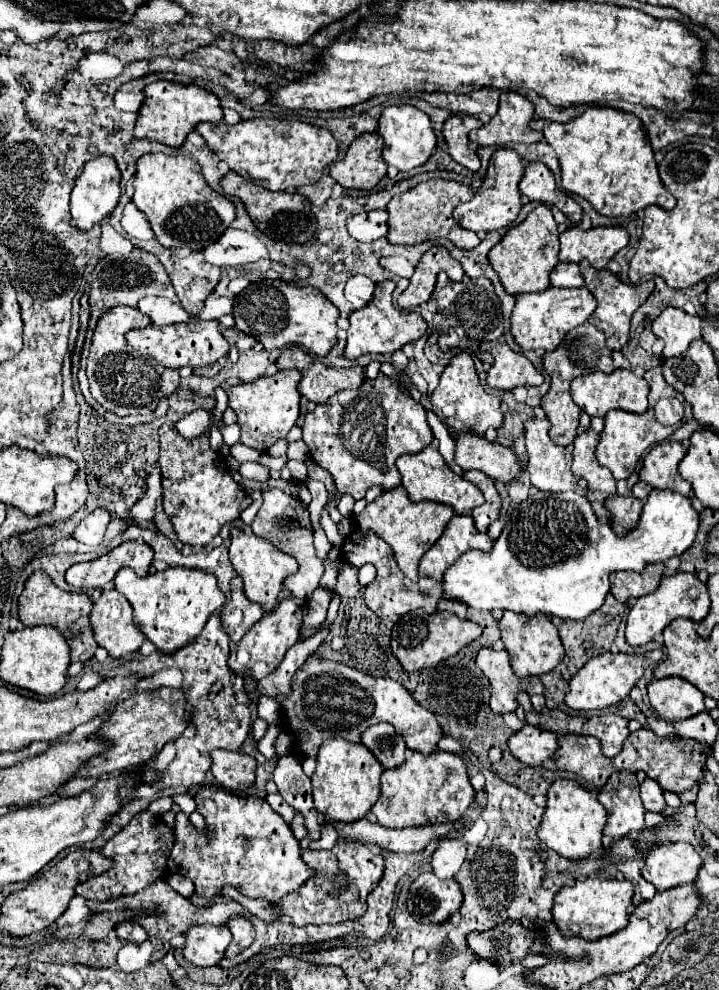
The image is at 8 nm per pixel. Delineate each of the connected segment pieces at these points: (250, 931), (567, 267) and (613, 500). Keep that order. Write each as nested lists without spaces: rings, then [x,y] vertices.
[[[234,916],[234,918],[230,918],[226,922],[226,928],[232,932],[234,938],[232,938],[232,942],[230,942],[230,946],[228,946],[224,956],[226,958],[234,958],[236,954],[240,954],[242,950],[246,950],[252,944],[252,940],[254,940],[254,926],[252,926],[252,922],[248,918]]]
[[[572,262],[556,264],[556,268],[550,274],[550,282],[552,282],[552,286],[558,286],[558,288],[582,288],[582,286],[586,286],[584,278],[578,270],[578,264],[572,264]]]
[[[616,494],[616,496],[610,496],[610,500],[606,500],[606,508],[612,512],[612,520],[610,520],[612,530],[618,534],[626,534],[640,520],[642,500],[638,500],[634,496]]]

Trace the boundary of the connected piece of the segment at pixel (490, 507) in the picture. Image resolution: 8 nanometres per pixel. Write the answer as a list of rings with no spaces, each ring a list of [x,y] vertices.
[[[468,470],[468,472],[464,472],[464,478],[470,480],[470,482],[474,482],[474,484],[482,490],[482,494],[484,494],[484,498],[486,498],[486,502],[484,502],[480,508],[474,508],[474,512],[472,512],[474,522],[476,522],[476,528],[478,528],[480,532],[486,532],[488,526],[490,526],[490,524],[498,518],[498,514],[500,514],[500,496],[498,496],[498,490],[496,490],[496,486],[494,486],[494,480],[490,480],[484,472],[478,472],[478,470]]]

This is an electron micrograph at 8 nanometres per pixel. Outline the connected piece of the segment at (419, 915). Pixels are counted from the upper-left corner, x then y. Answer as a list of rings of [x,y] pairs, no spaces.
[[[434,872],[420,874],[408,892],[408,912],[424,924],[446,922],[462,906],[462,888],[454,878],[440,880]]]

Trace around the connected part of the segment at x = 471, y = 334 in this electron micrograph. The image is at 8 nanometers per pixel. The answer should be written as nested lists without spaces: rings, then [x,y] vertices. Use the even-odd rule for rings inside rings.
[[[444,272],[438,274],[438,284],[432,294],[432,300],[438,306],[438,312],[444,316],[444,322],[440,326],[438,346],[442,352],[450,352],[452,348],[474,348],[474,340],[500,340],[504,334],[504,320],[500,310],[500,300],[494,292],[494,286],[486,278],[464,282],[450,282]]]

